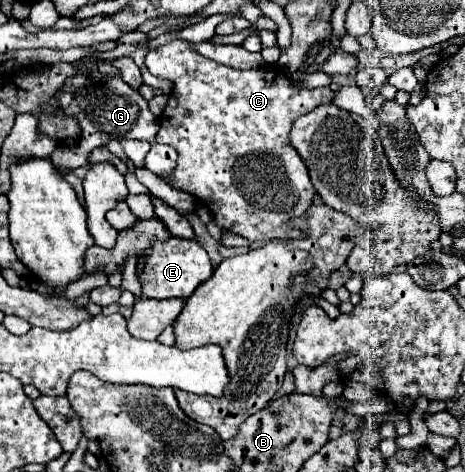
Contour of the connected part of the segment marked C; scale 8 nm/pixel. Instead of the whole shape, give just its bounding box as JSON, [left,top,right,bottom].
[144,39,334,245]

